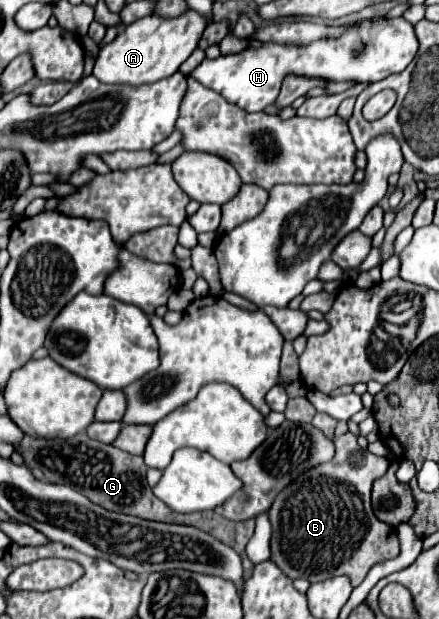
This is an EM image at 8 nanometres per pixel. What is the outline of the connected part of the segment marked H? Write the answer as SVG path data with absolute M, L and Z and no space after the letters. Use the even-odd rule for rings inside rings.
M372 18L362 20L358 24L346 24L348 28L338 38L320 38L306 46L298 44L278 44L278 42L264 42L260 48L246 48L238 54L220 56L216 60L206 58L190 76L198 78L198 82L204 82L204 86L210 86L214 92L222 94L230 104L236 104L238 108L246 112L262 112L280 92L282 80L288 74L294 76L306 76L306 78L320 78L326 82L378 82L392 74L398 74L406 70L406 66L414 60L418 52L418 38L414 32L414 26L406 22L404 18Z

